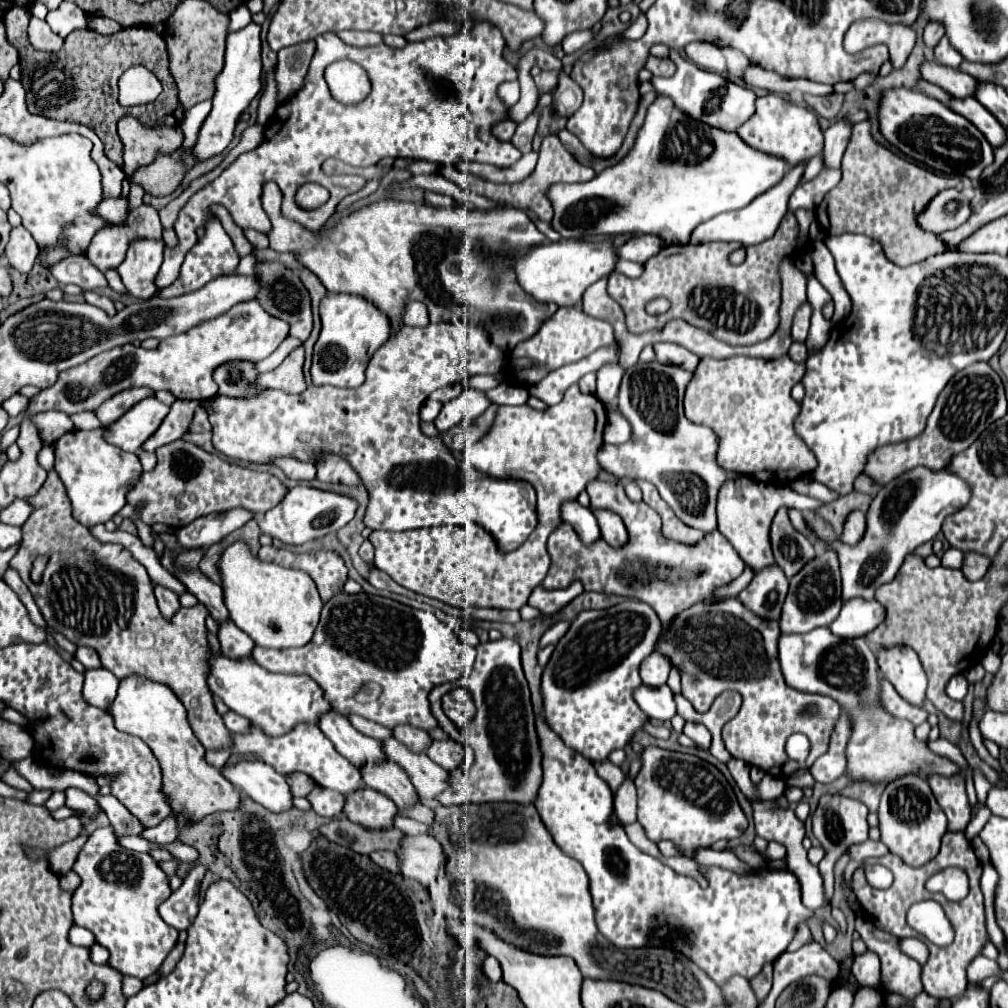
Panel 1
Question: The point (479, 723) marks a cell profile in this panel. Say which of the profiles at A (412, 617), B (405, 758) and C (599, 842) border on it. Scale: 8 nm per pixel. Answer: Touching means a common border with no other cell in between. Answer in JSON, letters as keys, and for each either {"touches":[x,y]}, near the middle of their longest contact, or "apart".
{"A":{"touches":[475,659]},"B":{"touches":[446,788]},"C":{"touches":[541,761]}}

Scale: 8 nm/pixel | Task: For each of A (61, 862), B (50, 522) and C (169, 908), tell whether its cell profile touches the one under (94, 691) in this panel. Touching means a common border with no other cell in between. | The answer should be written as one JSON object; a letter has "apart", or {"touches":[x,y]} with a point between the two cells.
{"A":"apart","B":{"touches":[111,672]},"C":"apart"}

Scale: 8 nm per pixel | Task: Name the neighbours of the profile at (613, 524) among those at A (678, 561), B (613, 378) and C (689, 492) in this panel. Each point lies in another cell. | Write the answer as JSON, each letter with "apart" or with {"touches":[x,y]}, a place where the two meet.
{"A":{"touches":[624,525]},"B":"apart","C":"apart"}

